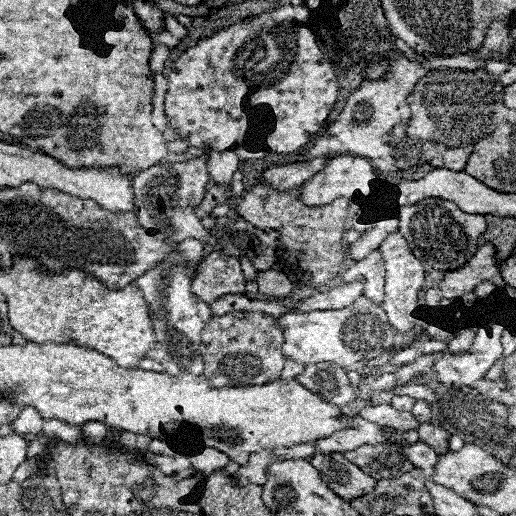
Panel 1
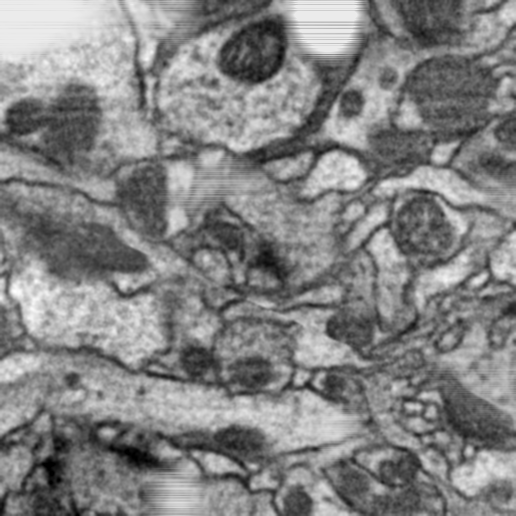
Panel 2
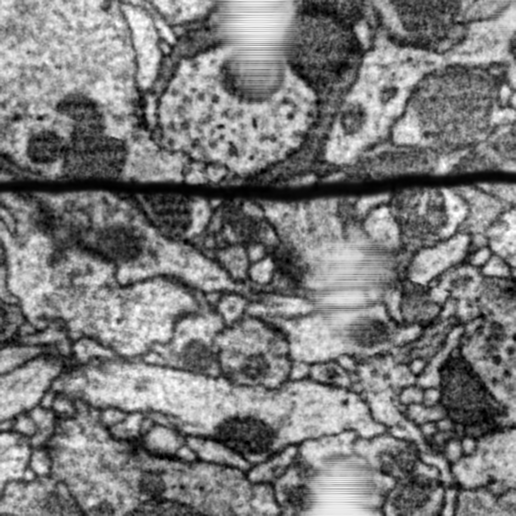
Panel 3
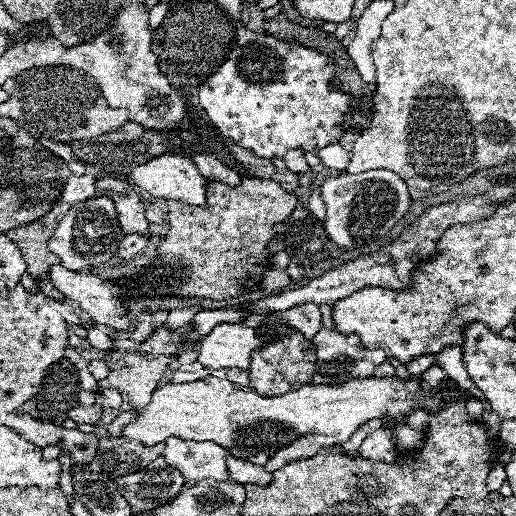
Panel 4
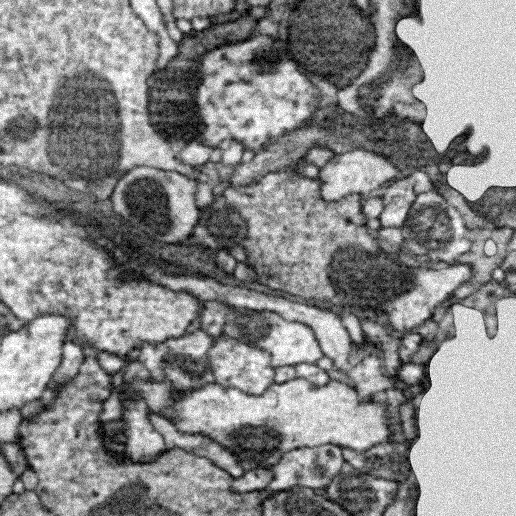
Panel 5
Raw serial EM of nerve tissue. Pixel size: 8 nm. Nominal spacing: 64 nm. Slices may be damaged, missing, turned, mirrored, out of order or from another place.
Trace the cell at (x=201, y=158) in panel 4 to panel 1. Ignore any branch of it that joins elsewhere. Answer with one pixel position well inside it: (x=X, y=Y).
(x=291, y=176)

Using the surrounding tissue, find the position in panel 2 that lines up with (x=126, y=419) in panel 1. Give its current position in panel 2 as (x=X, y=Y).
(x=138, y=425)

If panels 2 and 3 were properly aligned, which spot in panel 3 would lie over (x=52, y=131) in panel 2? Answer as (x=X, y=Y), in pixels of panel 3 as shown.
(x=75, y=160)

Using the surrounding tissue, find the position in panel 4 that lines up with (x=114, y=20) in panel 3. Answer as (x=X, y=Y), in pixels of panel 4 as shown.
(x=399, y=16)

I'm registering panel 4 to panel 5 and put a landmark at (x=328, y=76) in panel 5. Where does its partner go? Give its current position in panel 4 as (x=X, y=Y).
(x=196, y=80)

